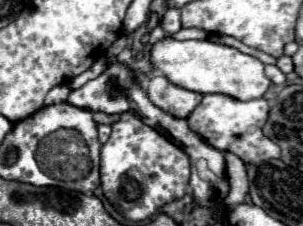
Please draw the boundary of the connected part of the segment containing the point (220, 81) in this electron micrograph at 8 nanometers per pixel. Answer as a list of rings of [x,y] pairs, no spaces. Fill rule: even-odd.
[[[165,36],[151,46],[151,64],[175,86],[199,94],[219,92],[237,100],[253,100],[261,98],[271,86],[257,58],[211,40],[173,40],[173,36]]]

